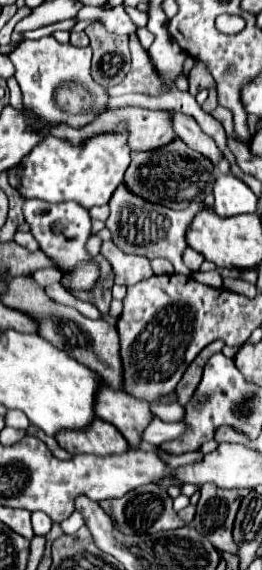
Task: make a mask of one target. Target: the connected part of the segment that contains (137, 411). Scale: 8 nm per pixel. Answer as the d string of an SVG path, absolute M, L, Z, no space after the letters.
M105 382L99 386L99 398L95 398L95 416L117 426L131 446L141 442L141 432L153 420L147 402L121 390L111 390Z

